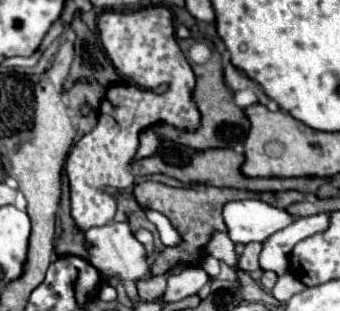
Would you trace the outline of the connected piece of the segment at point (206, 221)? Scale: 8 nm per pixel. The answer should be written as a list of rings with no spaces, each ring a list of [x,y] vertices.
[[[140,182],[134,186],[134,198],[136,202],[142,206],[142,208],[152,208],[152,210],[158,210],[162,212],[164,216],[168,216],[168,220],[172,222],[172,226],[182,234],[184,242],[176,248],[166,248],[164,252],[158,254],[156,262],[152,264],[152,274],[158,276],[158,274],[164,274],[168,272],[172,266],[180,264],[180,262],[186,262],[186,264],[192,264],[192,266],[198,266],[200,264],[200,254],[198,250],[208,242],[210,234],[214,230],[224,230],[224,220],[222,220],[222,206],[230,200],[244,200],[244,198],[258,198],[258,200],[264,200],[266,204],[270,206],[278,206],[278,208],[288,208],[290,204],[294,202],[302,202],[306,200],[306,194],[302,192],[250,192],[250,190],[234,190],[234,188],[214,188],[214,186],[204,186],[204,188],[172,188],[172,186],[166,186],[166,184],[160,184],[160,182]]]

